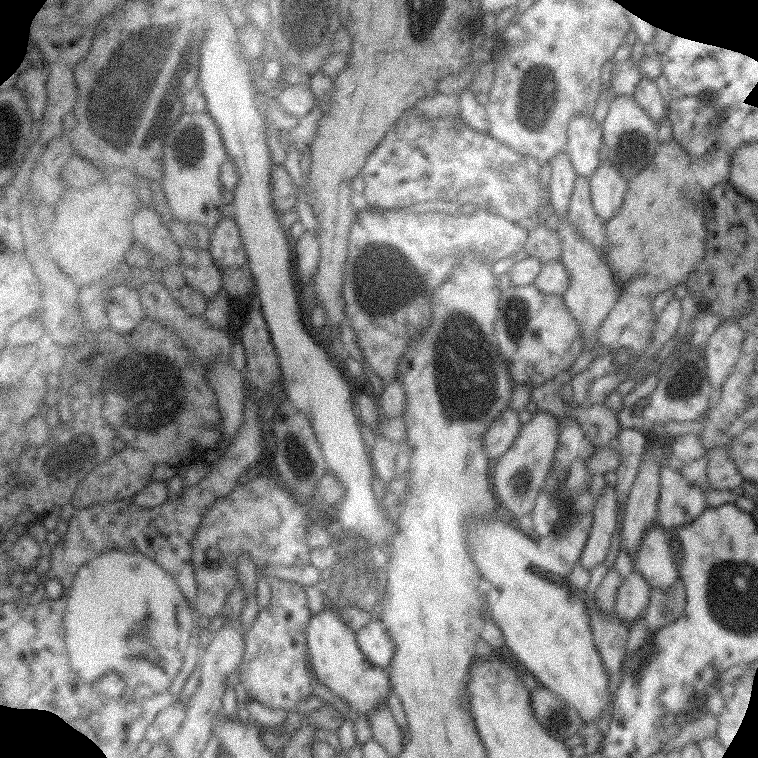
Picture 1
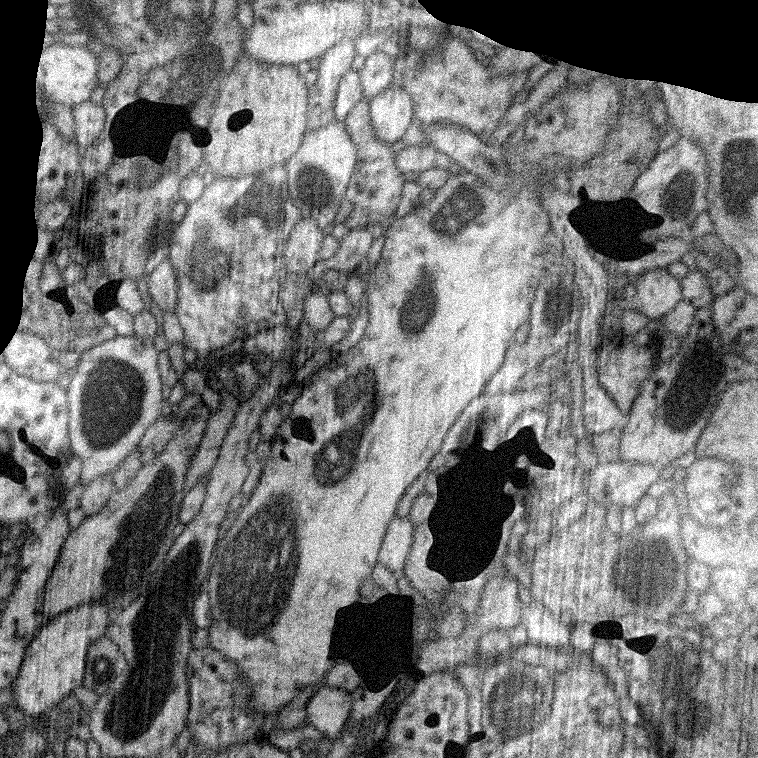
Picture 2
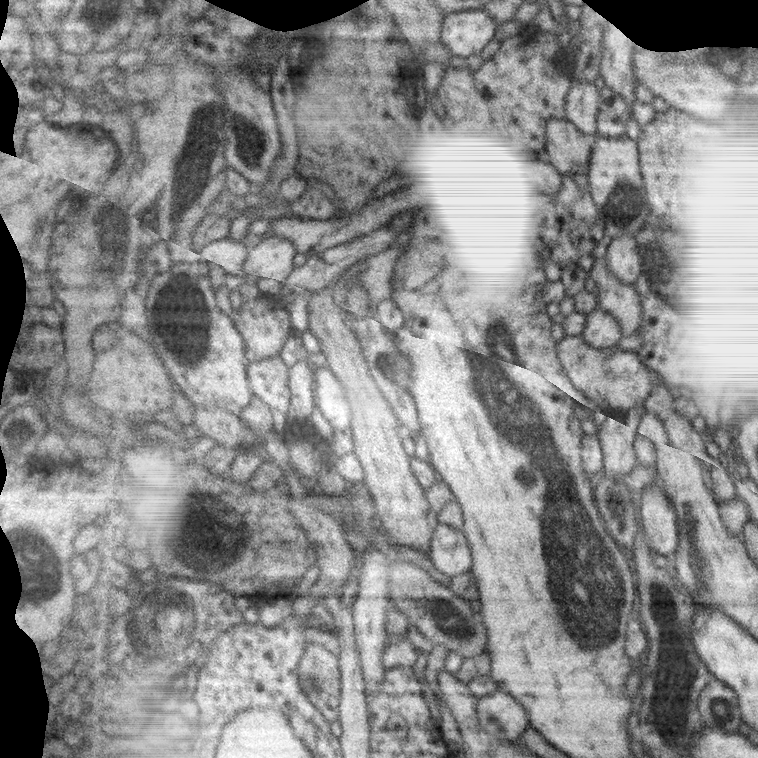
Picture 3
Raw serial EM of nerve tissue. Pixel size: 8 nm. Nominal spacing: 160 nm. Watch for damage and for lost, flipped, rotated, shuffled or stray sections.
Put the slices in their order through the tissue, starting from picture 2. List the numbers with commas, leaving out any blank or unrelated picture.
2, 3, 1

